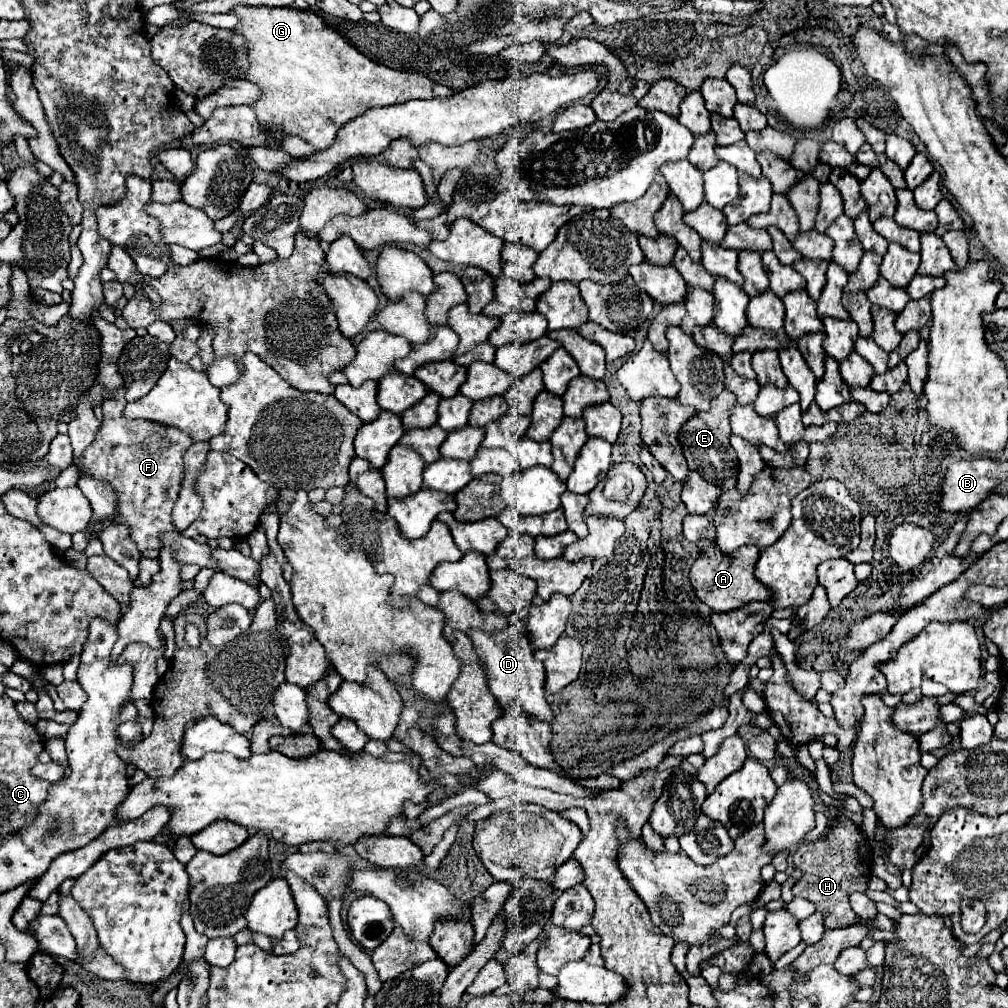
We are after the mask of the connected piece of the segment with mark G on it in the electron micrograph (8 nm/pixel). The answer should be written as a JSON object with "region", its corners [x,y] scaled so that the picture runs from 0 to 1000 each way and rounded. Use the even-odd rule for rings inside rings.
{"region":[[[236,5],[232,11],[232,15],[238,17],[238,25],[234,27],[234,31],[238,35],[244,37],[244,41],[248,43],[248,70],[244,72],[244,78],[254,82],[256,86],[260,86],[260,98],[256,102],[252,102],[252,110],[256,114],[256,118],[260,118],[260,122],[264,122],[264,126],[280,126],[280,130],[288,130],[288,134],[296,134],[298,138],[306,140],[308,144],[315,146],[315,148],[323,148],[333,140],[335,130],[349,118],[353,118],[355,114],[359,114],[361,110],[365,110],[367,106],[385,106],[385,104],[395,104],[395,102],[403,102],[407,98],[431,98],[431,80],[427,80],[425,76],[413,72],[413,70],[405,70],[405,68],[387,68],[383,64],[375,64],[371,61],[367,61],[363,55],[359,55],[357,51],[353,51],[343,39],[337,37],[337,33],[333,33],[331,29],[327,29],[319,17],[315,17],[310,11],[296,11],[296,9],[286,9],[286,7],[246,7],[246,5]]]}

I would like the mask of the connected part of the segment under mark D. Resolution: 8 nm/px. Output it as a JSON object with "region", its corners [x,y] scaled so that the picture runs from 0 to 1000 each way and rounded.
{"region":[[[504,620],[502,626],[496,626],[494,630],[482,630],[480,626],[464,626],[464,632],[470,638],[470,644],[484,672],[484,682],[492,691],[494,699],[506,701],[510,695],[514,695],[522,711],[548,719],[550,707],[540,691],[540,662],[530,654],[524,630],[512,620]]]}

